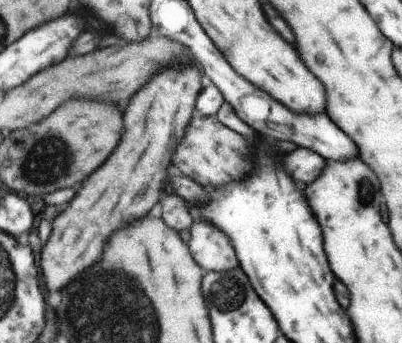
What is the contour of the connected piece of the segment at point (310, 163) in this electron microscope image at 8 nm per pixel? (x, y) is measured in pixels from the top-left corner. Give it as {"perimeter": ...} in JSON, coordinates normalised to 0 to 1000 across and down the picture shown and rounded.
{"perimeter":[[[739,429],[734,440],[714,446],[714,499],[754,539],[769,539],[774,528],[784,528],[808,487],[811,466],[771,434]]]}

